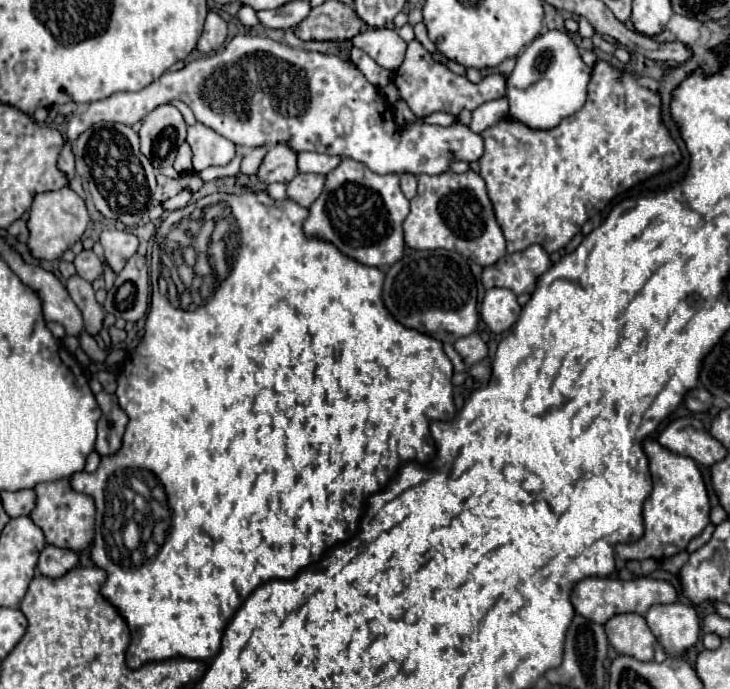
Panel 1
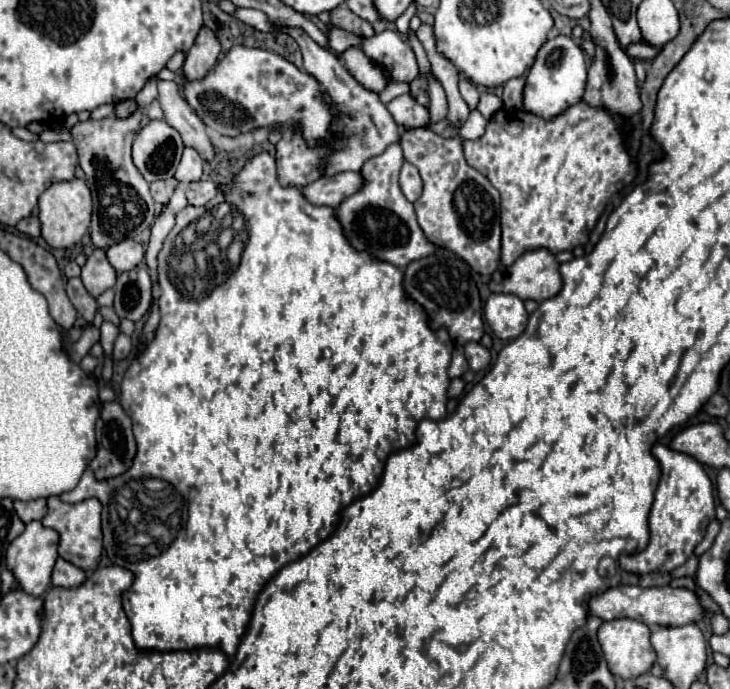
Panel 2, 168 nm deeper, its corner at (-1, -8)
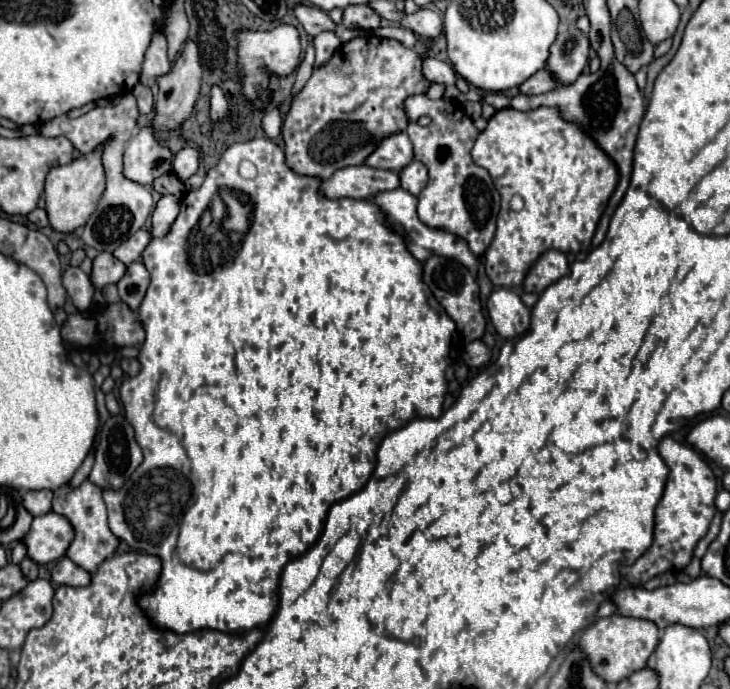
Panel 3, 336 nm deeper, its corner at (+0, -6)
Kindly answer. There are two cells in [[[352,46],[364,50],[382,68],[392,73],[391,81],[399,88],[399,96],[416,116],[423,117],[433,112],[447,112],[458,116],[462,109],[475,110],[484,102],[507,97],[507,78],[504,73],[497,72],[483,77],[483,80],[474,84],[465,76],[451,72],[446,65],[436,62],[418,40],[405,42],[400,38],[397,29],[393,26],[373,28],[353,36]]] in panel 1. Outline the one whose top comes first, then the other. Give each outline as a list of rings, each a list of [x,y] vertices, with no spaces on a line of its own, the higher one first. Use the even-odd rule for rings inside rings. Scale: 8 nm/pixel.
[[[393,26],[360,31],[349,41],[392,74],[402,65],[407,51],[407,42]]]
[[[418,40],[407,43],[407,51],[402,65],[392,74],[392,83],[399,88],[399,96],[416,116],[423,117],[433,112],[447,112],[458,116],[462,109],[475,110],[484,102],[507,97],[507,78],[504,73],[497,72],[483,77],[483,80],[474,84],[465,76],[451,72],[446,65],[436,62]]]

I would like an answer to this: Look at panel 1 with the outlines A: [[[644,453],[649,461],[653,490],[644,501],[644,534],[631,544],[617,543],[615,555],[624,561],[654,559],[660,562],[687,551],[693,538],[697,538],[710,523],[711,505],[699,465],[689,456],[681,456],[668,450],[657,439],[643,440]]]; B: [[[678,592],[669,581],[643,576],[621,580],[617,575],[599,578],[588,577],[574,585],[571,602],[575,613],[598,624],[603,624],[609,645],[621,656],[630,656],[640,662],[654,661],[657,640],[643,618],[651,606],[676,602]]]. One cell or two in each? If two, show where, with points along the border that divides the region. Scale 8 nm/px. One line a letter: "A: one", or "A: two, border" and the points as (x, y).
A: one
B: two, border (642, 617), (635, 612), (616, 613), (603, 624)

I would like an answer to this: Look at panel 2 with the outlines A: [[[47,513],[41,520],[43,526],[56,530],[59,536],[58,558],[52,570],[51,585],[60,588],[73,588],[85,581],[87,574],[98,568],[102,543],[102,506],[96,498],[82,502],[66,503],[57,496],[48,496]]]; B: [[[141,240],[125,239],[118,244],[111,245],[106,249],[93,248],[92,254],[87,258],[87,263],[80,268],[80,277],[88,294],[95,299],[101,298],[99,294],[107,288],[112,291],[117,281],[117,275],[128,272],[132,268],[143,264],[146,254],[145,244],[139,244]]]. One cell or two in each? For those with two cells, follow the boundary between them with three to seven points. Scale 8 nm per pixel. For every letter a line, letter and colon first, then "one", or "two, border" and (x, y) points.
A: two, border (58, 557), (60, 556), (71, 561), (87, 573)
B: two, border (104, 249), (106, 260), (117, 274)

